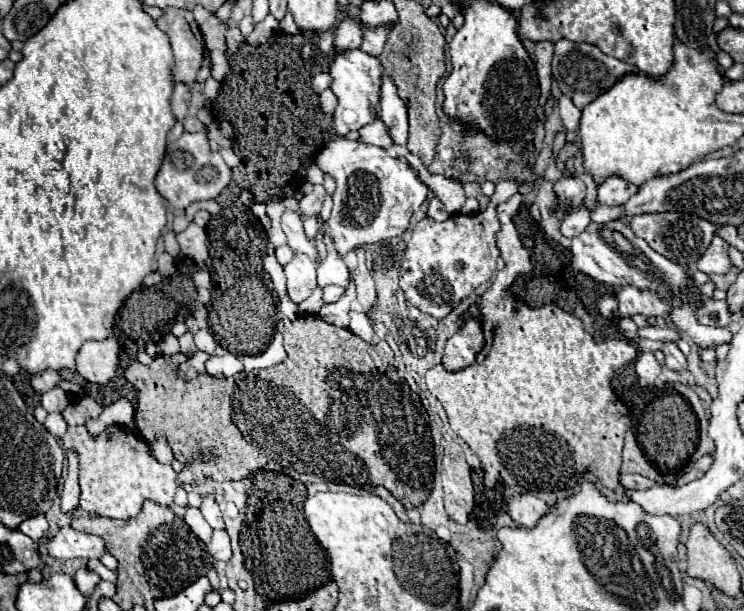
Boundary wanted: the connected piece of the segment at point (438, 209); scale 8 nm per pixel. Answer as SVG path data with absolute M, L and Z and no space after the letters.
M433 198L433 200L429 202L427 216L429 216L429 218L433 218L433 220L437 220L437 222L443 222L443 220L447 220L447 218L449 218L449 212L443 208L443 204L441 204L437 198Z

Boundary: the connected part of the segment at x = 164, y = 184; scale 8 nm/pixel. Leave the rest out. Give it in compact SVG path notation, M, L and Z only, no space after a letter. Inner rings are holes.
M205 132L197 134L183 134L179 140L167 144L167 152L163 164L157 172L155 186L159 194L173 206L173 208L187 208L193 202L213 200L221 194L221 190L231 182L231 170L225 166L219 152L209 148L209 138Z

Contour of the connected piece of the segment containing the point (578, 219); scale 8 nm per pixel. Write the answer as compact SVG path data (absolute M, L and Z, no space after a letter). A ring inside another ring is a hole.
M581 204L577 210L569 212L569 216L565 216L565 220L561 222L561 234L567 238L575 238L577 234L581 234L587 228L587 208Z

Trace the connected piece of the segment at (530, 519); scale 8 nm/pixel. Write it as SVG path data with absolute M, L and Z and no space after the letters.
M519 494L513 500L507 502L507 514L523 528L533 528L537 524L537 520L541 516L545 516L545 512L549 512L549 506L535 498L533 494Z

